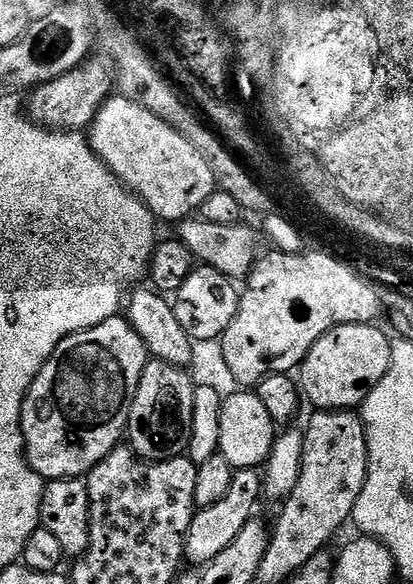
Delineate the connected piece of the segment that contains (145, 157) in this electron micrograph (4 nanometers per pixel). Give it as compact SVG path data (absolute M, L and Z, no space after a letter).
M114 94L102 104L87 135L93 152L145 202L158 220L188 220L215 190L212 169L171 125L133 99Z

